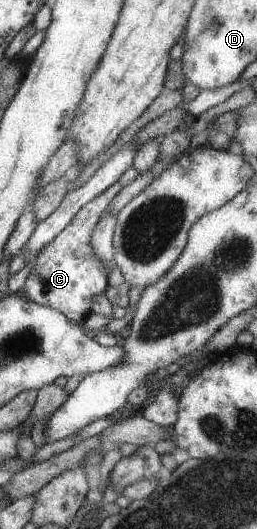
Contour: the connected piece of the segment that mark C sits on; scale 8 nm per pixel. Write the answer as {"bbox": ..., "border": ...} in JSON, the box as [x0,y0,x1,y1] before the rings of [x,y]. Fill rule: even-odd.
{"bbox":[22,182,122,324],"border":[[[114,182],[106,191],[103,191],[88,203],[85,203],[70,220],[70,223],[41,249],[37,255],[36,266],[31,271],[30,276],[23,286],[22,293],[24,293],[26,299],[42,305],[55,307],[73,322],[82,324],[87,319],[91,313],[92,300],[108,287],[108,273],[112,269],[112,266],[104,264],[94,253],[91,247],[91,235],[95,230],[96,224],[103,217],[104,210],[122,188],[119,182]]]}

